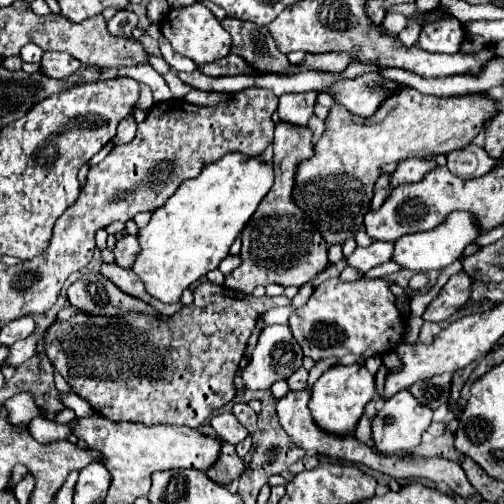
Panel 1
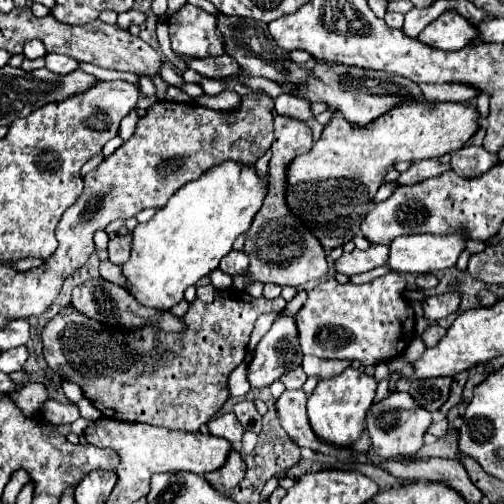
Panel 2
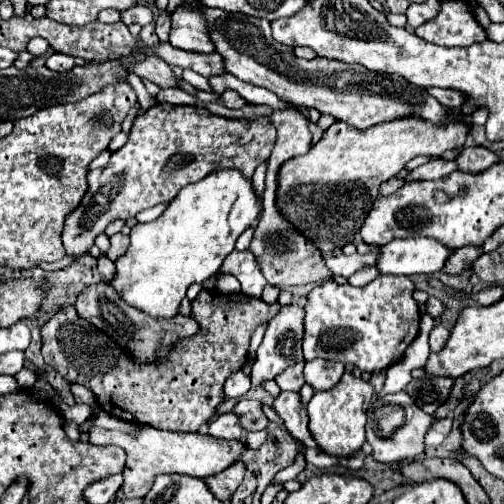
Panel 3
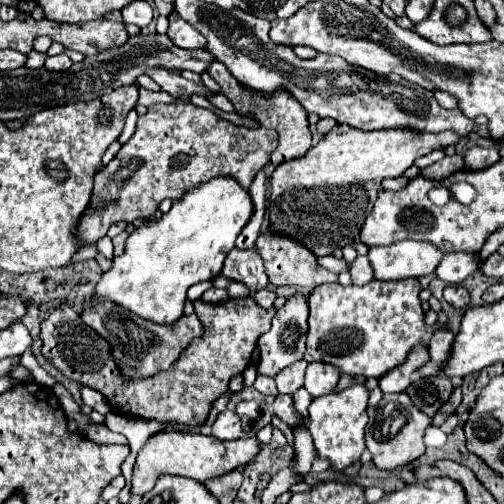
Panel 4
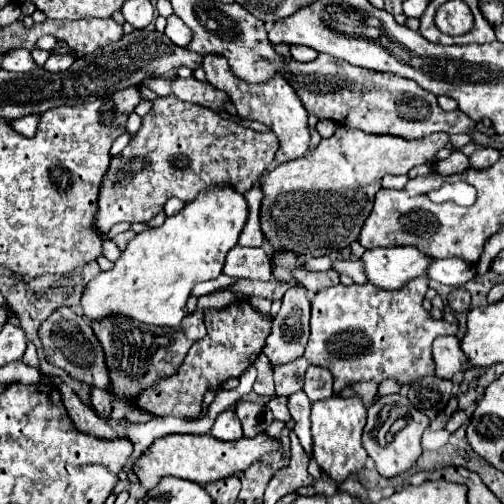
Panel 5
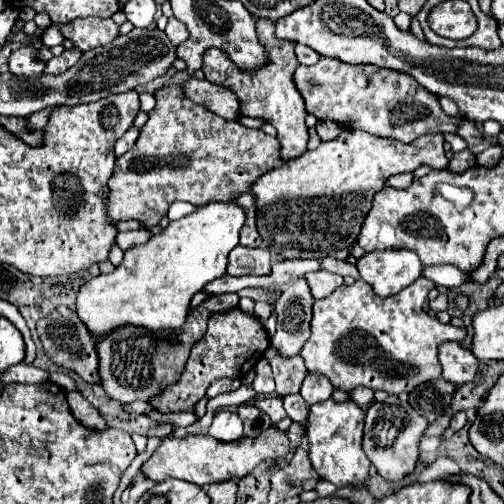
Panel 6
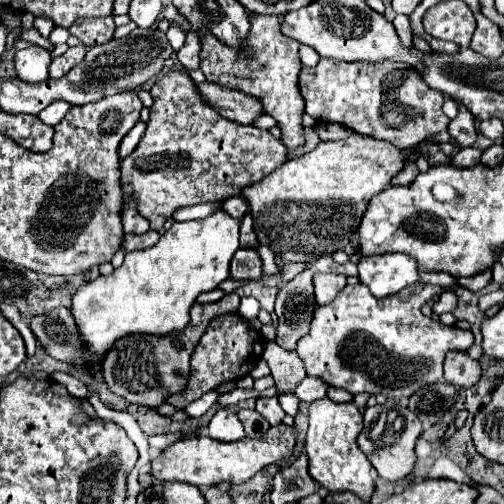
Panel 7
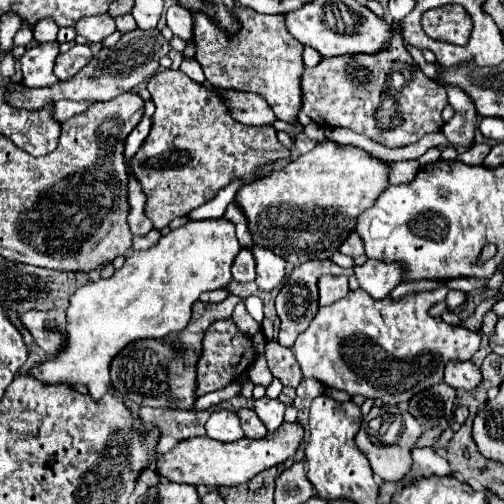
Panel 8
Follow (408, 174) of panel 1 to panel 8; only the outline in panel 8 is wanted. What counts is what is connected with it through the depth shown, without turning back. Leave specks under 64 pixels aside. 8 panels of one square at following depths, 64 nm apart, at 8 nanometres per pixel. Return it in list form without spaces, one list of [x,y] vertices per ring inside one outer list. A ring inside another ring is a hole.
[[[482,142],[482,144],[476,144],[474,148],[470,148],[468,152],[458,154],[458,160],[464,162],[464,164],[482,164],[490,150],[492,150],[492,144],[490,142]]]

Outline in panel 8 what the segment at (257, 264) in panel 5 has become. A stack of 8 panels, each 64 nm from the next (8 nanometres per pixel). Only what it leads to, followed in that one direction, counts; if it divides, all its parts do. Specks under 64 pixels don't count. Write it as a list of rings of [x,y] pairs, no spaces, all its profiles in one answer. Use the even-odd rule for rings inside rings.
[[[242,248],[232,264],[232,276],[236,282],[252,282],[256,278],[256,264],[252,260],[252,252]]]

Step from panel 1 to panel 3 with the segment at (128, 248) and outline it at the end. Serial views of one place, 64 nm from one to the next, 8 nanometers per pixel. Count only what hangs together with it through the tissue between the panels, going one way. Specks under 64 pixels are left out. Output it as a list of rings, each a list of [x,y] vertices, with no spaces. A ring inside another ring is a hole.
[[[114,234],[112,238],[110,238],[110,250],[108,250],[108,258],[110,260],[116,260],[116,258],[120,258],[124,252],[126,252],[126,248],[128,248],[128,236],[124,236],[124,234]]]

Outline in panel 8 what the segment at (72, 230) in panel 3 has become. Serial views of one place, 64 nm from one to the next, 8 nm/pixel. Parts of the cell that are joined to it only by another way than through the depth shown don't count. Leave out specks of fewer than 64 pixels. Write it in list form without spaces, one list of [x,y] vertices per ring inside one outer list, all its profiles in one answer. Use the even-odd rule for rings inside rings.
[[[162,70],[154,74],[148,80],[148,90],[156,104],[156,112],[152,116],[152,130],[146,142],[132,158],[132,168],[148,196],[144,212],[152,220],[156,230],[166,228],[174,218],[186,216],[194,208],[212,200],[220,188],[230,184],[230,180],[252,180],[260,164],[290,158],[290,150],[278,144],[276,130],[272,126],[246,126],[236,122],[226,100],[214,88],[206,88],[204,84],[194,82],[180,70]]]

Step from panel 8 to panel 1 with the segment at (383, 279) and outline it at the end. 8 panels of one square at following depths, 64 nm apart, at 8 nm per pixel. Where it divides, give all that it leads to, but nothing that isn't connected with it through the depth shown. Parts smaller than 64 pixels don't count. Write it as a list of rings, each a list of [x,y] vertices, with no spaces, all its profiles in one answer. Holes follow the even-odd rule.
[[[452,212],[452,216],[448,216],[448,220],[440,226],[434,228],[432,232],[420,232],[420,234],[408,234],[402,236],[400,240],[394,242],[394,252],[392,252],[392,260],[406,270],[412,272],[430,272],[430,270],[442,270],[446,266],[450,266],[452,262],[456,262],[462,254],[462,250],[472,244],[478,238],[478,228],[474,224],[474,220],[468,216],[468,212]]]

